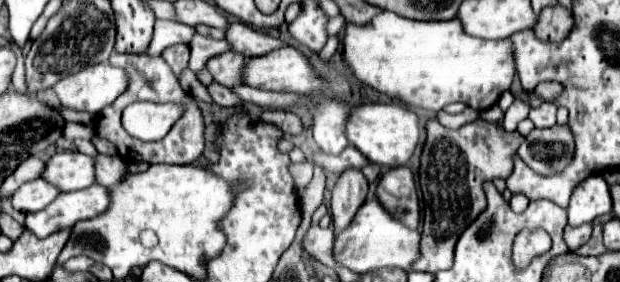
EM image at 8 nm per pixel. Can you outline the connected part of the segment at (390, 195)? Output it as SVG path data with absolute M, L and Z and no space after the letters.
M398 166L388 170L380 178L376 194L392 216L396 216L408 228L418 228L420 206L418 206L414 174L408 166Z

